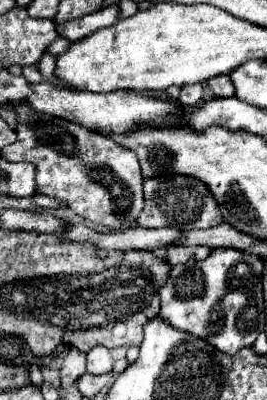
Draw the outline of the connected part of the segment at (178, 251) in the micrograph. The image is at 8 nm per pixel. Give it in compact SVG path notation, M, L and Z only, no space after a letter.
M173 245L167 249L167 263L173 267L177 263L187 263L189 259L205 259L209 255L209 247L187 247L187 245Z

